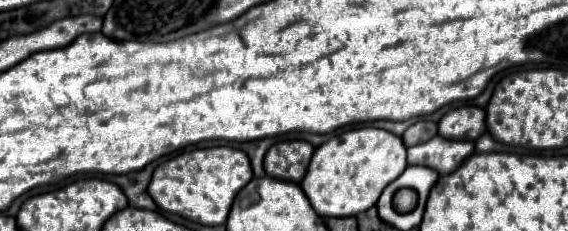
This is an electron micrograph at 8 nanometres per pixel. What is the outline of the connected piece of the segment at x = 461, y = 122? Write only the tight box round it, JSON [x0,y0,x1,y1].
[439,105,485,141]

